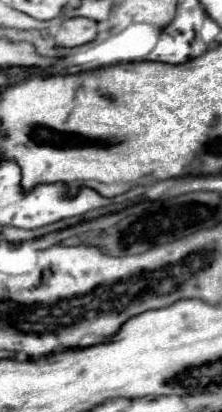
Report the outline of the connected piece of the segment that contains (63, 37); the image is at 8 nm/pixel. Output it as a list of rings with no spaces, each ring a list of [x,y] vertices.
[[[70,17],[64,19],[60,29],[56,31],[54,39],[58,47],[78,47],[84,43],[90,43],[96,39],[96,21],[86,19],[86,17]]]

